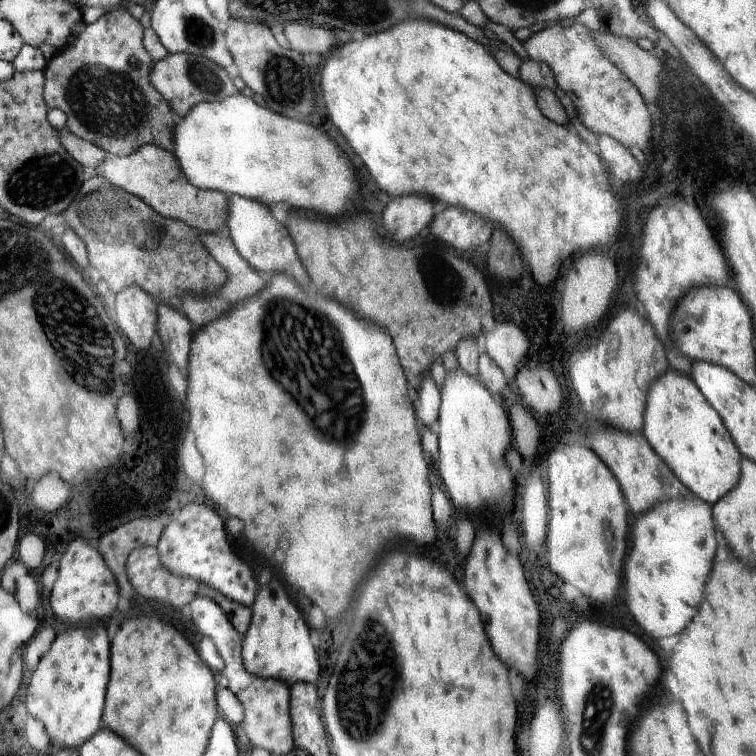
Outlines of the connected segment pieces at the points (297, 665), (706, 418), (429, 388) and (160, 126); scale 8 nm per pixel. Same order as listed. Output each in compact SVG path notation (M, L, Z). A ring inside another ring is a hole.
M272 580L252 606L252 624L248 627L242 645L245 669L261 679L278 678L288 686L294 683L316 682L320 678L318 656L310 642L310 628L302 612L282 592L282 586Z
M669 368L650 387L642 434L676 478L699 499L714 504L739 483L743 456L720 415L688 376Z
M430 374L423 375L421 387L417 393L418 402L413 408L416 408L415 414L418 421L428 428L435 429L439 417L441 394Z
M127 10L105 12L94 23L83 23L74 42L60 48L42 70L46 76L43 97L47 107L60 108L67 116L66 128L106 153L130 156L144 145L153 144L173 152L173 137L177 117L167 100L153 87L151 70L153 60L145 49L144 28Z

